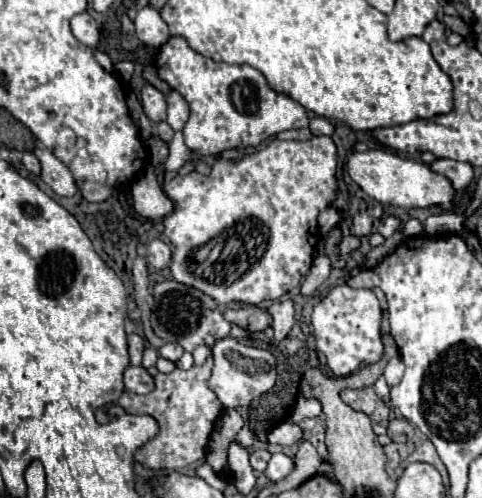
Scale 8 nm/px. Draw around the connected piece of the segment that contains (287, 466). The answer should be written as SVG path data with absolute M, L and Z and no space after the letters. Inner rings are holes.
M280 452L280 454L272 454L272 458L270 458L268 468L264 470L264 474L266 474L272 482L278 482L278 480L286 478L286 476L292 472L292 468L294 468L292 458Z

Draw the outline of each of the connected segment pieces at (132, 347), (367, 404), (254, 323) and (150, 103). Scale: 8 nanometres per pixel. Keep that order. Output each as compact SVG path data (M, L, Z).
M138 334L128 336L128 352L130 352L130 364L138 366L142 362L142 352L144 352L144 338Z
M370 386L370 388L362 388L362 390L342 390L340 396L342 396L342 400L344 400L350 408L368 414L372 422L386 422L386 420L388 420L390 410L388 410L388 406L376 396L376 392L374 392L372 386Z
M246 306L246 308L240 308L240 310L232 310L228 308L224 312L224 318L230 322L230 324L238 324L240 328L248 330L248 332L258 332L258 330L264 330L266 326L270 326L272 318L268 312L260 310L258 306Z
M144 84L140 96L142 96L144 112L152 122L166 120L166 100L160 90L156 90L152 84Z

